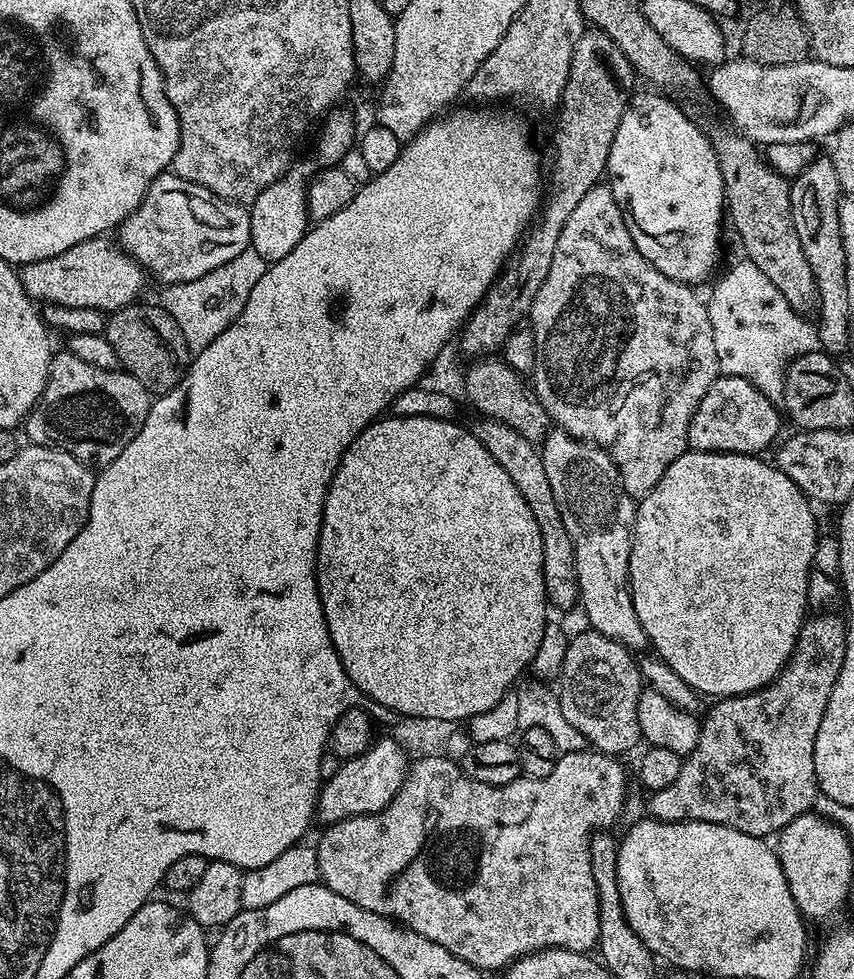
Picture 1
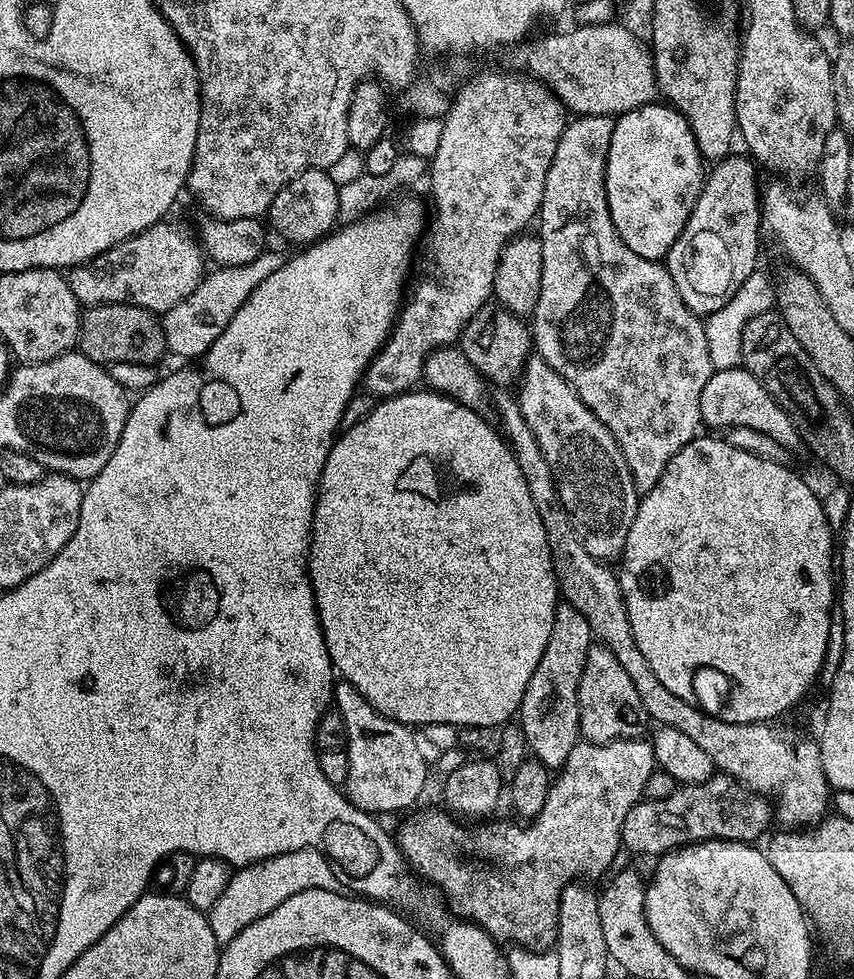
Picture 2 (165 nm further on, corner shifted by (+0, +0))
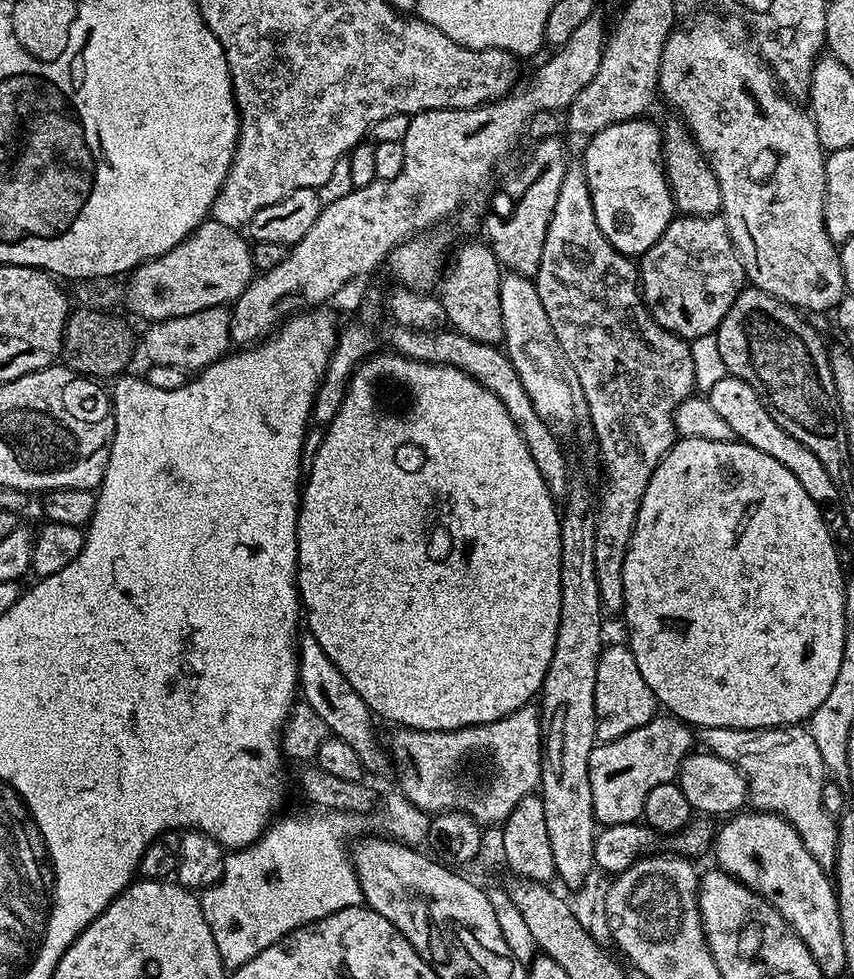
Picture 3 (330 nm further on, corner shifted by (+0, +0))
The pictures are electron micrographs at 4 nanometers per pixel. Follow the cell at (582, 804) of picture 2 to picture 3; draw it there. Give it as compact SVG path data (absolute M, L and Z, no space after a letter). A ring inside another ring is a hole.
M657 714L646 726L638 730L630 730L617 740L606 740L597 743L590 754L590 798L592 799L592 812L596 815L596 823L600 826L609 824L635 824L644 815L646 794L654 790L654 786L671 784L677 779L680 763L694 748L694 732L683 720L677 720L671 714Z

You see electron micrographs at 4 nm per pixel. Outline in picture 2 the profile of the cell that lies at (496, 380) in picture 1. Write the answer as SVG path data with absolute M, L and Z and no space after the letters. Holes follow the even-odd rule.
M489 302L478 310L478 314L474 314L474 318L470 318L470 322L466 322L458 346L487 381L493 385L500 384L496 386L512 386L519 381L530 359L534 341L529 325L521 317L515 316L501 304Z

